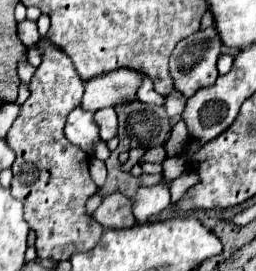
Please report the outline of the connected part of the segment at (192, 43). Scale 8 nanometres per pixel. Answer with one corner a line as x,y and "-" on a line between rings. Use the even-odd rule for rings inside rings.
215,27
197,31
183,39
169,59
173,89
189,99
199,89
213,85
217,79
217,57
221,53
221,45
223,43

